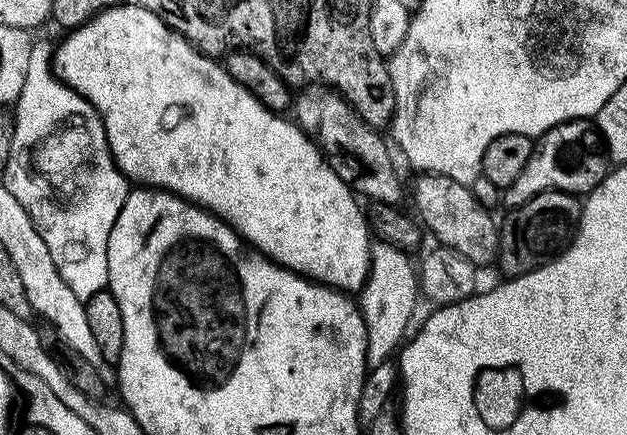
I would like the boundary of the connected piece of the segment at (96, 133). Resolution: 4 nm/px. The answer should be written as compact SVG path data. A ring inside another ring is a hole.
M95 113L95 122L98 122L95 128L93 128L91 120L81 114L77 114L77 118L73 122L75 124L61 120L59 122L61 126L55 126L49 132L44 132L42 136L36 137L35 143L32 145L33 154L31 154L31 147L27 150L27 158L29 164L33 166L33 172L39 172L37 186L43 188L39 192L55 208L75 208L75 204L79 204L83 200L83 194L89 186L95 154L101 152L101 154L105 154L107 160L113 160L100 114Z

